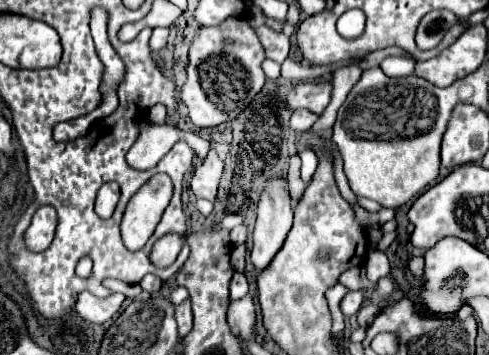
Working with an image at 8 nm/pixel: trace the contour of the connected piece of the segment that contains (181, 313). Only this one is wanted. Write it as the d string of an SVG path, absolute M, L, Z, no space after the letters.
M186 300L184 304L180 304L176 308L176 314L174 314L176 322L178 322L178 332L182 334L182 337L186 336L192 328L192 308L190 308L190 300Z

